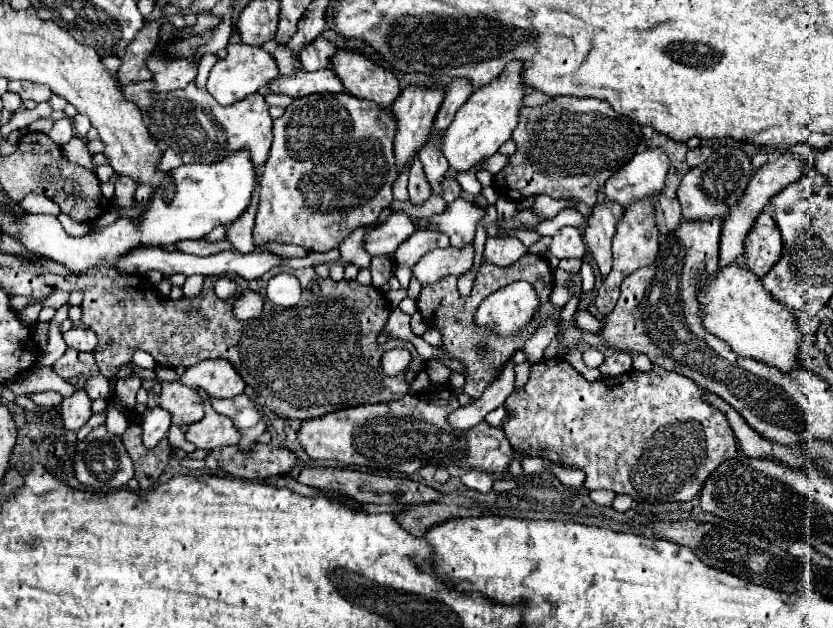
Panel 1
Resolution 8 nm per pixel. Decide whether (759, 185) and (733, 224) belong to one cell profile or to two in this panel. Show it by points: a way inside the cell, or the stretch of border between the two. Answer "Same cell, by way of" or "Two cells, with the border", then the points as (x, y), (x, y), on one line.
Same cell, by way of (743, 206)

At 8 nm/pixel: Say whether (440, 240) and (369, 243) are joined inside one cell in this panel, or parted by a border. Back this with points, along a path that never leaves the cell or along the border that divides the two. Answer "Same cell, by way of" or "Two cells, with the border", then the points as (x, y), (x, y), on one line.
Two cells, with the border (393, 256), (393, 254), (396, 252), (396, 249), (404, 241), (406, 241), (406, 239), (409, 239), (413, 234), (416, 234), (418, 231), (437, 230)

